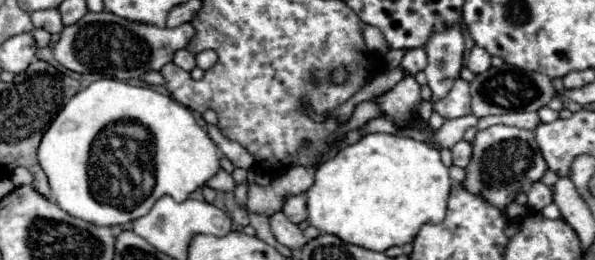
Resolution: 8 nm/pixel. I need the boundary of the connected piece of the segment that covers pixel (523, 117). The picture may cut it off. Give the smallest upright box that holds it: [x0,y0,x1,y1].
[478,111,540,131]

